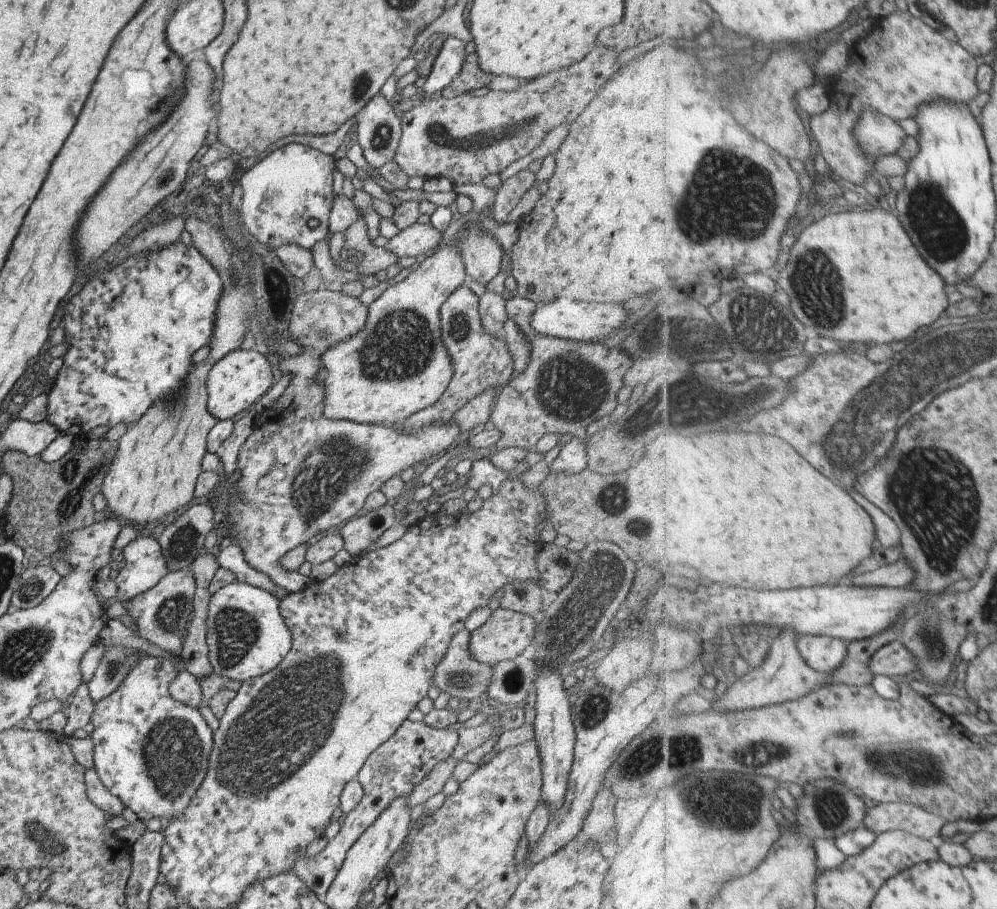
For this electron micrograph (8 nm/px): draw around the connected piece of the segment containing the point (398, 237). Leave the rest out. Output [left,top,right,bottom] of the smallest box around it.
[384,223,440,258]

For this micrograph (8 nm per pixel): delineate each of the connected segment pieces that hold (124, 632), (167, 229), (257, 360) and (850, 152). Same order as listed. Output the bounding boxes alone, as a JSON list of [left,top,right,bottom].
[[99,619,171,657],[129,214,184,254],[207,349,276,421],[810,6,980,188]]

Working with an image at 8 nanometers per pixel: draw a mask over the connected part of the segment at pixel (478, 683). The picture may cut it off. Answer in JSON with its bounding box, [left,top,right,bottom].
[432,628,492,705]

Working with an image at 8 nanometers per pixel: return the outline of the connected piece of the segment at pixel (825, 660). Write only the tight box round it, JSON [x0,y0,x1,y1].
[798,635,848,673]

